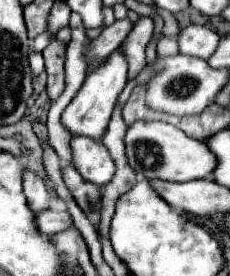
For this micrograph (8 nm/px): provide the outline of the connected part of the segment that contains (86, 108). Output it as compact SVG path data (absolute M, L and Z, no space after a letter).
M115 49L103 65L99 65L95 71L91 71L81 89L77 91L77 95L73 97L73 101L67 105L67 109L63 111L63 125L73 133L73 135L87 135L87 137L93 137L93 139L101 139L105 129L107 129L107 123L111 119L111 111L115 107L115 101L119 97L119 93L123 91L125 83L127 83L127 57L125 53L119 49Z

